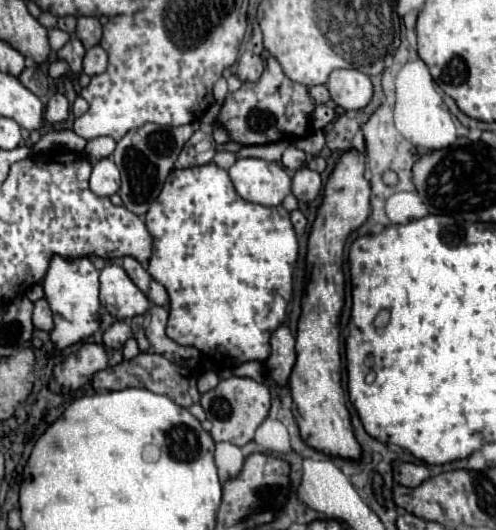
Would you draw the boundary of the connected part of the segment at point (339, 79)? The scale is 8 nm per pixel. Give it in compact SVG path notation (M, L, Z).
M358 69L332 71L328 79L328 91L332 101L346 111L364 109L374 95L370 77Z

